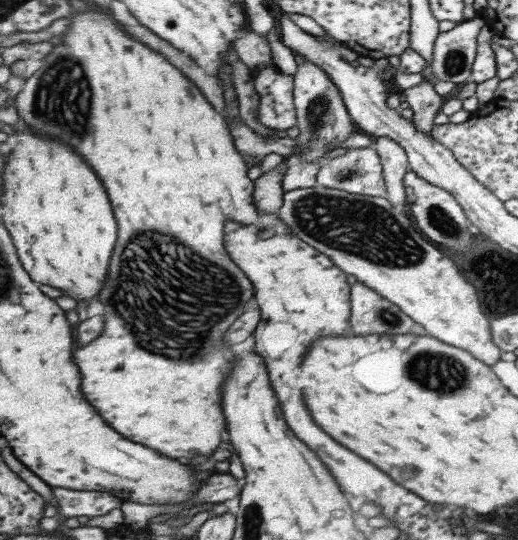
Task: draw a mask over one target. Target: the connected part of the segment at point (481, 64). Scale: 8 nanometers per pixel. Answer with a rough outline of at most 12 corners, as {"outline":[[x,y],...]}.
{"outline":[[480,27],[469,81],[488,80],[495,75],[493,34]]}

